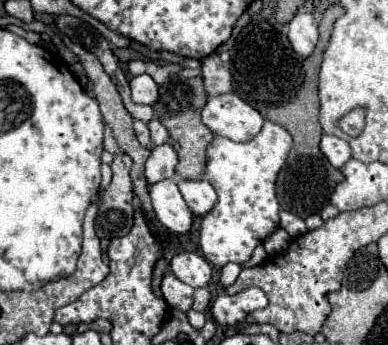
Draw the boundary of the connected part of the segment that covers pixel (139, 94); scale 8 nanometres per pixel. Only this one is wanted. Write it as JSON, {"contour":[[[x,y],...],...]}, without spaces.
{"contour":[[[138,75],[130,81],[132,101],[140,105],[154,105],[158,99],[158,85],[150,75]]]}

